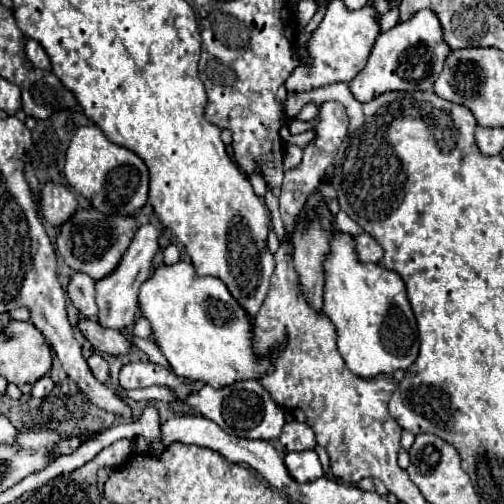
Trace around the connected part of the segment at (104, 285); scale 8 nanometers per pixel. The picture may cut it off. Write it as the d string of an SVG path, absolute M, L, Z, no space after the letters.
M143 224L129 250L125 252L123 260L119 262L119 266L115 268L113 274L109 274L107 278L97 282L97 308L99 308L99 324L105 328L127 328L133 324L135 314L139 312L137 308L137 294L139 294L139 286L149 278L151 274L151 262L159 250L159 228L155 224Z

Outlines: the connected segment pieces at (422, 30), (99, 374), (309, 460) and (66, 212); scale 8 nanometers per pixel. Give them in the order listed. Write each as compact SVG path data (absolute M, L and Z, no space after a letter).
M419 10L413 18L379 34L367 66L351 80L349 88L359 102L369 102L373 96L391 90L433 90L433 82L437 80L437 74L441 74L441 66L445 66L449 54L451 48L441 34L437 14L433 14L433 10Z
M93 354L91 358L87 358L87 364L99 382L109 382L109 362L101 354Z
M313 450L287 452L283 462L285 462L285 466L287 466L287 470L295 482L307 484L307 482L313 482L313 480L323 476L321 462L317 458L317 452L313 452Z
M45 182L41 188L41 216L53 224L61 226L77 210L77 200L71 190L57 182Z

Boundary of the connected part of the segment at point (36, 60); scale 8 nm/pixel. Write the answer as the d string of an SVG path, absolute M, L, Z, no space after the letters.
M27 40L25 44L25 54L27 58L33 62L33 66L41 68L41 70L51 70L51 60L47 56L47 52L43 50L43 46L35 40Z

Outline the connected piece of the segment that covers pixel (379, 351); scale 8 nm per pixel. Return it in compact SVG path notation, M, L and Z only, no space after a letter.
M339 230L333 232L331 254L325 260L325 276L327 280L323 312L331 318L333 326L337 328L337 346L349 370L353 370L361 378L373 378L377 374L393 374L395 370L407 370L417 360L419 334L401 276L397 272L385 270L381 264L359 264L353 238L349 234L341 234Z

